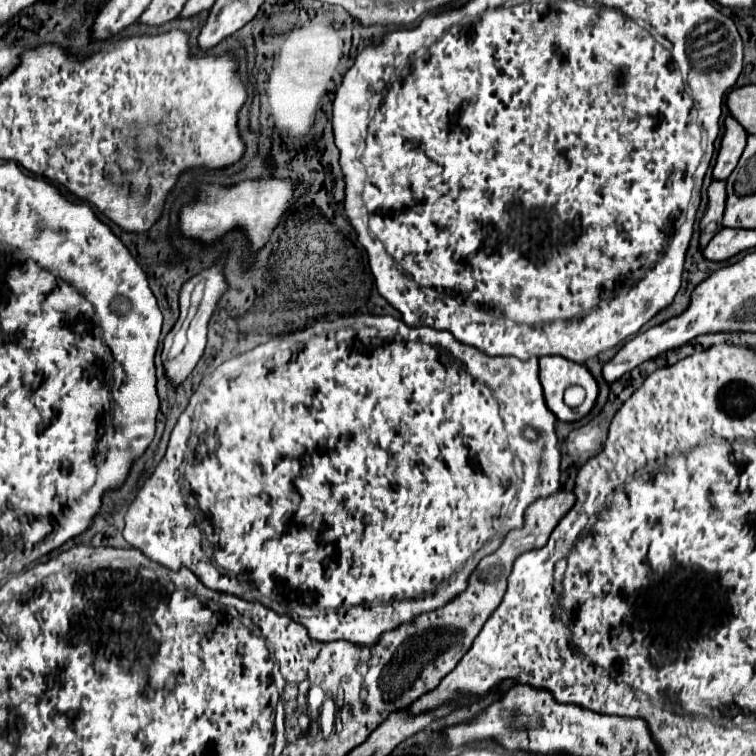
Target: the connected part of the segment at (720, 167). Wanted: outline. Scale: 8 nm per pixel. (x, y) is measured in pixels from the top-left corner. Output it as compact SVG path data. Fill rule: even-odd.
M727 117L717 165L713 169L713 179L727 179L731 175L745 149L745 141L747 141L747 135L743 133L743 127L739 125L739 121L735 121L733 117Z

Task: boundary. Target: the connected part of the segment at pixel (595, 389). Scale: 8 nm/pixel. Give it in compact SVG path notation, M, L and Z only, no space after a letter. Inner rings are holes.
M541 357L539 379L543 385L545 403L559 421L583 419L593 409L599 395L599 385L589 369L585 365L575 365L573 361L563 361L563 357ZM571 385L581 385L587 391L585 401L575 409L563 403L563 391Z

